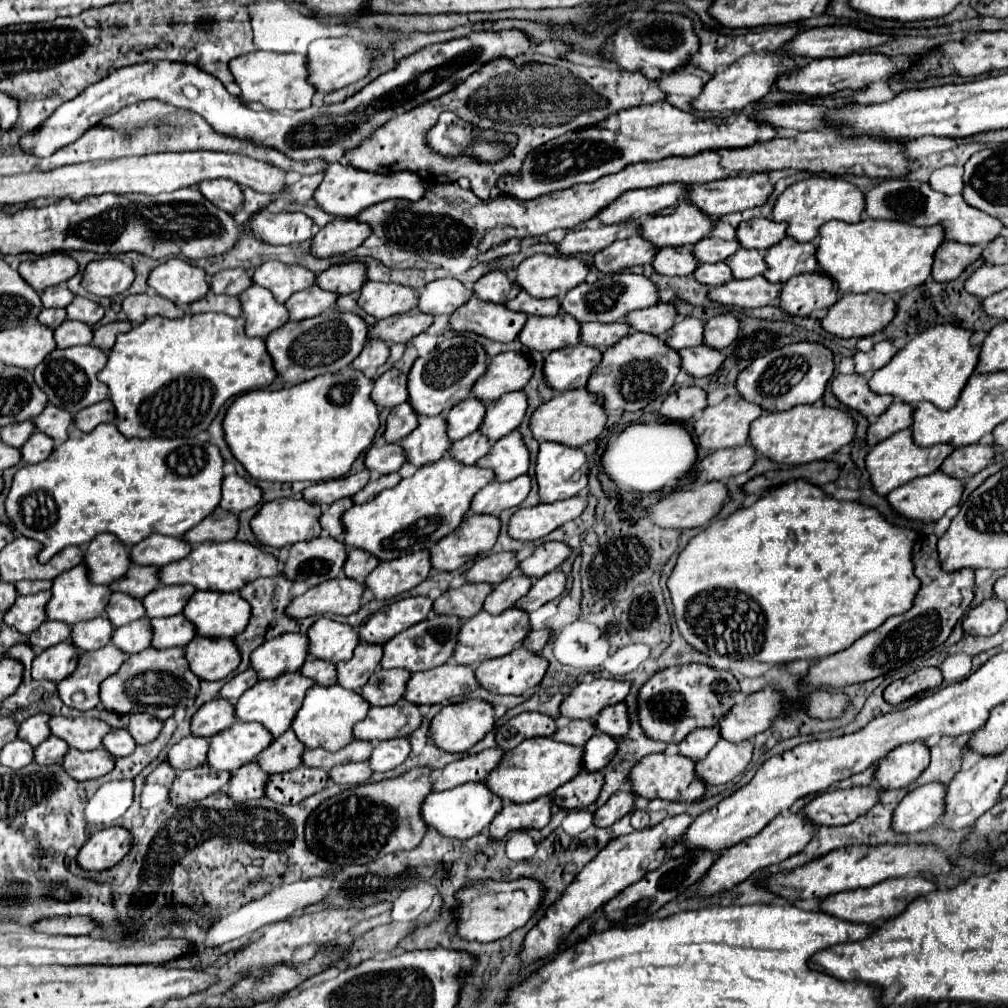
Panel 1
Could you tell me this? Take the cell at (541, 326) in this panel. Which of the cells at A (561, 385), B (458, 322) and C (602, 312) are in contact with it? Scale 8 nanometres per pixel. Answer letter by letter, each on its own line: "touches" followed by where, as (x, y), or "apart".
A: touches (563, 347)
B: touches (523, 327)
C: touches (571, 315)

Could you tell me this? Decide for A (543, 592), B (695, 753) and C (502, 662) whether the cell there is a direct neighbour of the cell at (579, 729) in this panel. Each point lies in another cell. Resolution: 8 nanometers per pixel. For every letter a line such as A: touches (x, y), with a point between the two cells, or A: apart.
A: apart
B: apart
C: apart

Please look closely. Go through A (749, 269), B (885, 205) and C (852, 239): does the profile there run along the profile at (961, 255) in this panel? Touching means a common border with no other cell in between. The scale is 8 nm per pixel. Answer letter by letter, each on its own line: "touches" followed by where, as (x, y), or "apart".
A: apart
B: touches (964, 243)
C: touches (934, 257)

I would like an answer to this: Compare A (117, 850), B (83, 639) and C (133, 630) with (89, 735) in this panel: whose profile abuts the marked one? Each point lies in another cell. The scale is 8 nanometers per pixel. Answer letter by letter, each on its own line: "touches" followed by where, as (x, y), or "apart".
A: apart
B: apart
C: apart

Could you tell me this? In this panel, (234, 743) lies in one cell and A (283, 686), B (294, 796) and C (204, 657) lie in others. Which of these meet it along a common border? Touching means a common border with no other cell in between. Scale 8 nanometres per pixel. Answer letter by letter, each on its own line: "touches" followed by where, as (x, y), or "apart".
A: touches (260, 723)
B: apart
C: apart

